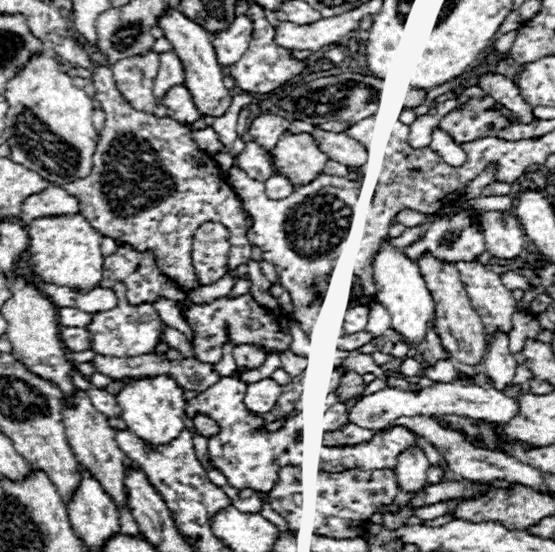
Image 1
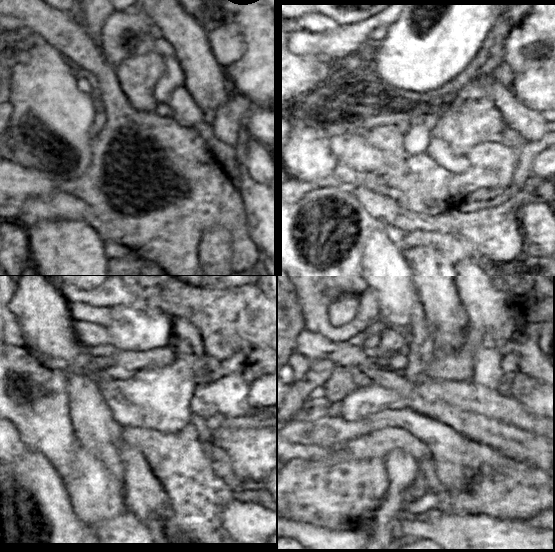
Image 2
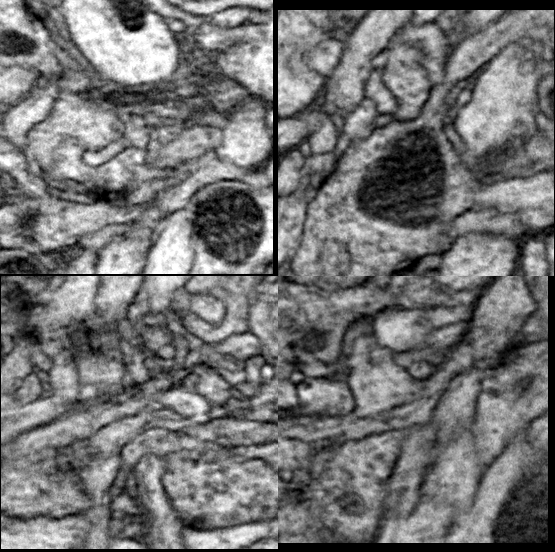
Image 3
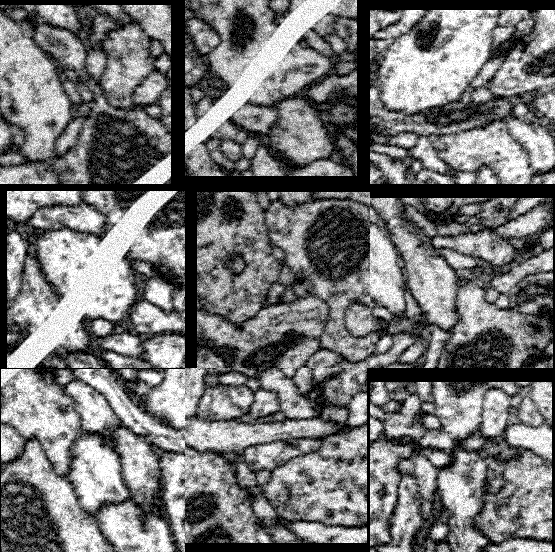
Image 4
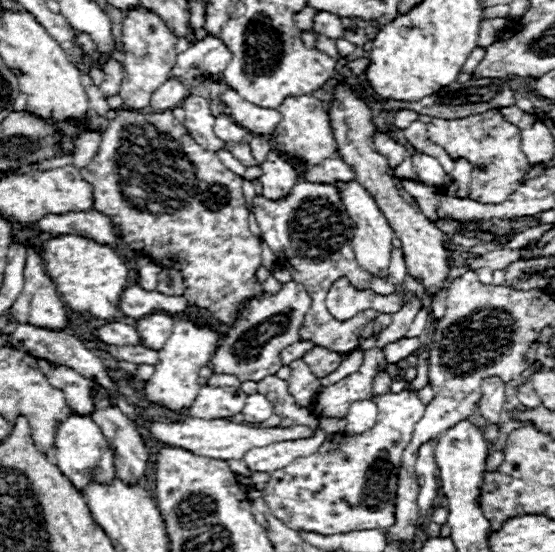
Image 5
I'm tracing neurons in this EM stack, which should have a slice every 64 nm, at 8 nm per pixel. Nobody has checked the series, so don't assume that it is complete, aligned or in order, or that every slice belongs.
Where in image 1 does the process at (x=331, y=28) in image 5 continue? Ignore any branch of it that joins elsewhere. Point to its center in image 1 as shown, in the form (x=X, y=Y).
(x=302, y=14)

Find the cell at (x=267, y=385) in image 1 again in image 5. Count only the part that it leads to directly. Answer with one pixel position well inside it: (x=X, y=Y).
(x=258, y=408)

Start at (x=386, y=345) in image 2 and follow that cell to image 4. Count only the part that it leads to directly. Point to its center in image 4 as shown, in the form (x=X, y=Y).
(x=411, y=355)

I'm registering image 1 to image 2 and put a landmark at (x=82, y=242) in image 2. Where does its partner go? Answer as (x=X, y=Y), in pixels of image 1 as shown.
(x=81, y=242)

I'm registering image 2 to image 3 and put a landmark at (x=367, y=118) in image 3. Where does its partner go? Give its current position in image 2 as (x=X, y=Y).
(x=181, y=108)

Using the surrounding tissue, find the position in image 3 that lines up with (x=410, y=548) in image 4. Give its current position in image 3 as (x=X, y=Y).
(x=147, y=526)

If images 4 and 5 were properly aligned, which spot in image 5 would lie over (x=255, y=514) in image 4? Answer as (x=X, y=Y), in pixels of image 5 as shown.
(x=253, y=519)

